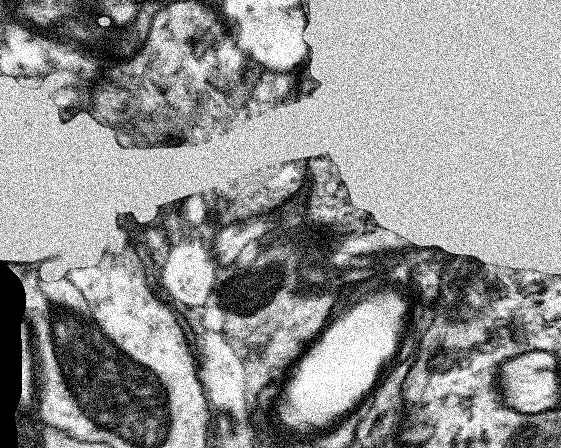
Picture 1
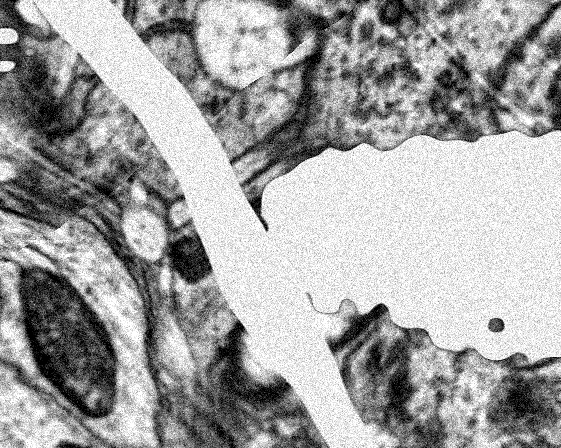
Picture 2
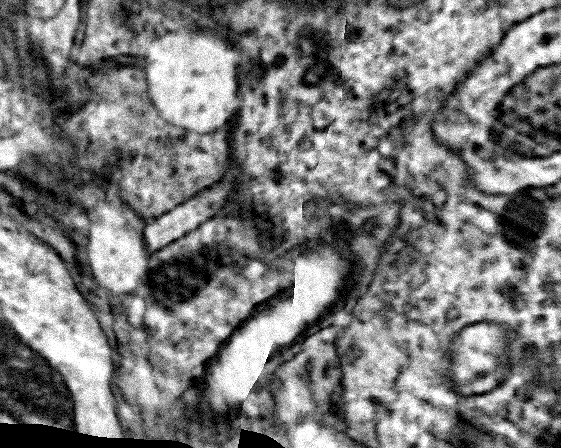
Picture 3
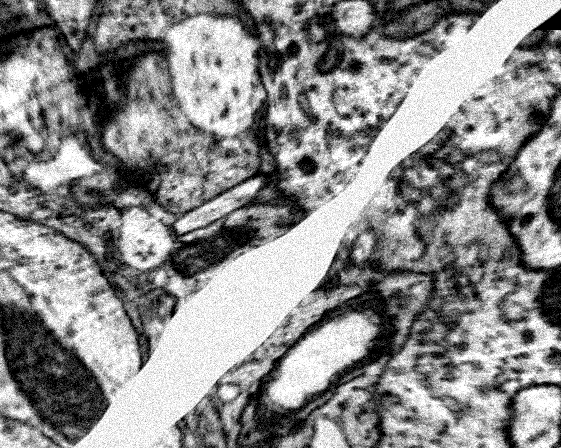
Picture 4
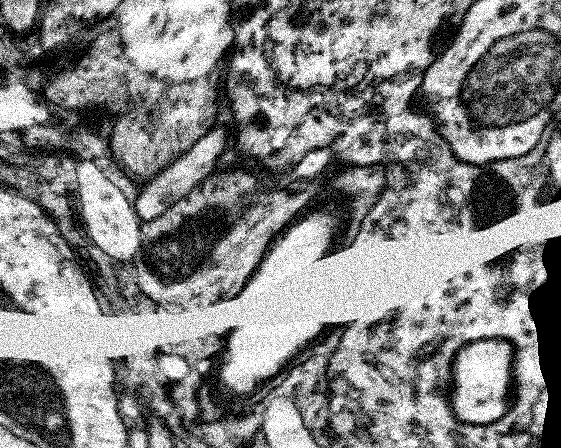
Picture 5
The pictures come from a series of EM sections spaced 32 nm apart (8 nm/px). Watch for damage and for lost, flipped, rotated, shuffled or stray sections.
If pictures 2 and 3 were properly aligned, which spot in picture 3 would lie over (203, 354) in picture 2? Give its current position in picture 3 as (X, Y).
(168, 387)

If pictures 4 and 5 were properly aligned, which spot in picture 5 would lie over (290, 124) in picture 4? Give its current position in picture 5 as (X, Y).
(250, 72)

